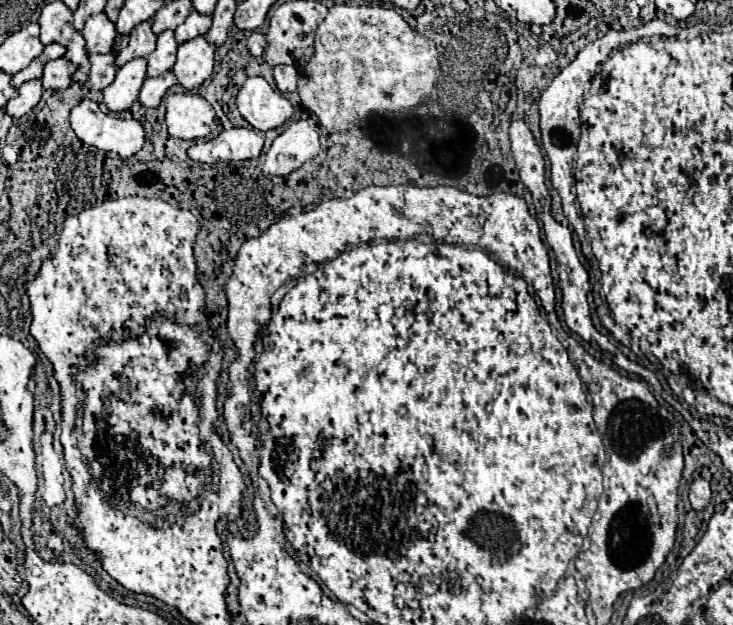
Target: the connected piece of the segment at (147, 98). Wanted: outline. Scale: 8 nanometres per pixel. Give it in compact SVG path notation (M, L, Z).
M167 71L167 73L157 75L157 77L147 77L143 87L141 87L141 93L139 93L141 105L157 107L161 103L163 95L167 93L167 89L173 87L175 83L177 83L177 77L173 71Z

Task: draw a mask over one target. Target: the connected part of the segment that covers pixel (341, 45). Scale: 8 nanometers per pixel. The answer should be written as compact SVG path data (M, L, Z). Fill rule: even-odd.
M337 3L329 9L327 17L315 35L315 53L303 67L297 93L305 109L315 113L321 125L331 133L347 133L357 127L361 119L381 111L409 111L419 107L431 93L439 73L439 51L435 43L409 27L409 23L391 7L381 3L345 5Z

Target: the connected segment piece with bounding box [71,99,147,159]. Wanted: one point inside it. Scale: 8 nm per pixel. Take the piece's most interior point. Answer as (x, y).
(124, 136)

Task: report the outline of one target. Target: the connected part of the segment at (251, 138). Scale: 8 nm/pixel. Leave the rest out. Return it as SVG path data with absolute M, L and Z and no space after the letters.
M231 127L229 131L219 133L213 139L199 141L189 147L189 157L201 163L217 163L217 161L243 161L259 157L263 149L263 133L255 129Z

